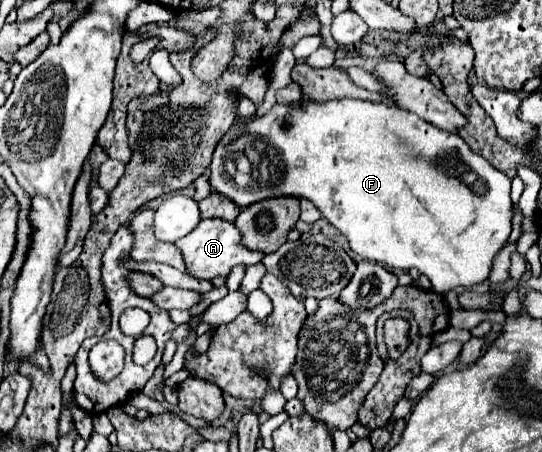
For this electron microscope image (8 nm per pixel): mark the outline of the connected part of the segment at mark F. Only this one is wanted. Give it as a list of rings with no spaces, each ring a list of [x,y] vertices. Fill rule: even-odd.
[[[354,98],[328,100],[328,102],[300,102],[298,106],[292,106],[292,108],[282,106],[282,104],[276,104],[272,108],[272,112],[256,118],[244,130],[250,132],[250,134],[258,134],[258,136],[266,138],[272,144],[272,148],[276,148],[276,152],[280,154],[280,160],[284,162],[284,172],[282,172],[280,180],[274,182],[274,184],[270,182],[270,184],[256,188],[256,190],[250,190],[249,187],[238,188],[236,180],[230,178],[226,174],[226,170],[224,170],[224,162],[226,160],[212,160],[212,166],[210,166],[210,170],[212,170],[212,174],[210,174],[210,186],[212,186],[212,190],[222,192],[224,196],[228,196],[236,204],[240,204],[240,208],[246,208],[248,204],[254,204],[256,200],[262,200],[266,196],[282,196],[284,194],[284,196],[308,198],[308,200],[312,200],[316,204],[316,208],[320,210],[322,218],[326,218],[340,234],[344,234],[348,238],[348,242],[350,242],[350,248],[356,254],[360,254],[364,260],[386,264],[386,266],[396,268],[396,270],[416,268],[416,270],[420,270],[420,274],[428,276],[428,280],[432,282],[432,288],[438,294],[446,294],[446,292],[456,290],[456,288],[470,288],[474,284],[484,282],[490,276],[490,270],[494,266],[496,254],[506,244],[506,236],[510,236],[510,232],[512,232],[512,218],[514,218],[512,198],[510,198],[510,184],[512,184],[512,180],[506,174],[498,172],[492,164],[488,164],[488,160],[484,160],[480,154],[472,154],[472,150],[468,148],[468,144],[464,140],[460,140],[458,134],[450,134],[450,132],[432,128],[432,124],[416,118],[414,114],[410,114],[406,110],[390,108],[390,106],[374,104],[374,102],[364,102],[364,100],[354,100]]]

